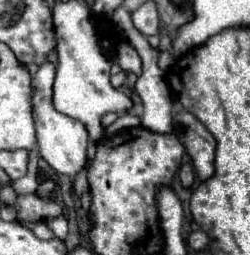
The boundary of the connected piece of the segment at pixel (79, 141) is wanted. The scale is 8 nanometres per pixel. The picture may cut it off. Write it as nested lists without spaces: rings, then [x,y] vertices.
[[[42,62],[38,72],[32,78],[32,112],[36,124],[38,152],[40,156],[58,172],[66,176],[76,176],[86,164],[86,148],[88,148],[88,132],[86,126],[66,114],[60,114],[52,104],[52,84],[56,76],[56,66],[52,62]]]

